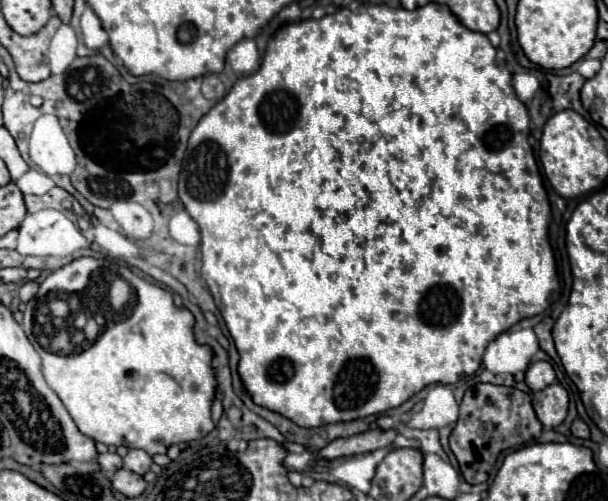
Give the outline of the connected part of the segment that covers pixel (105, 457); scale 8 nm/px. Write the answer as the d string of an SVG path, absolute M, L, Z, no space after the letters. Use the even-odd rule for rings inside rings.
M107 451L107 453L99 455L99 467L101 467L101 471L105 471L107 475L111 475L111 473L115 473L117 469L123 467L123 459L121 459L117 453Z

